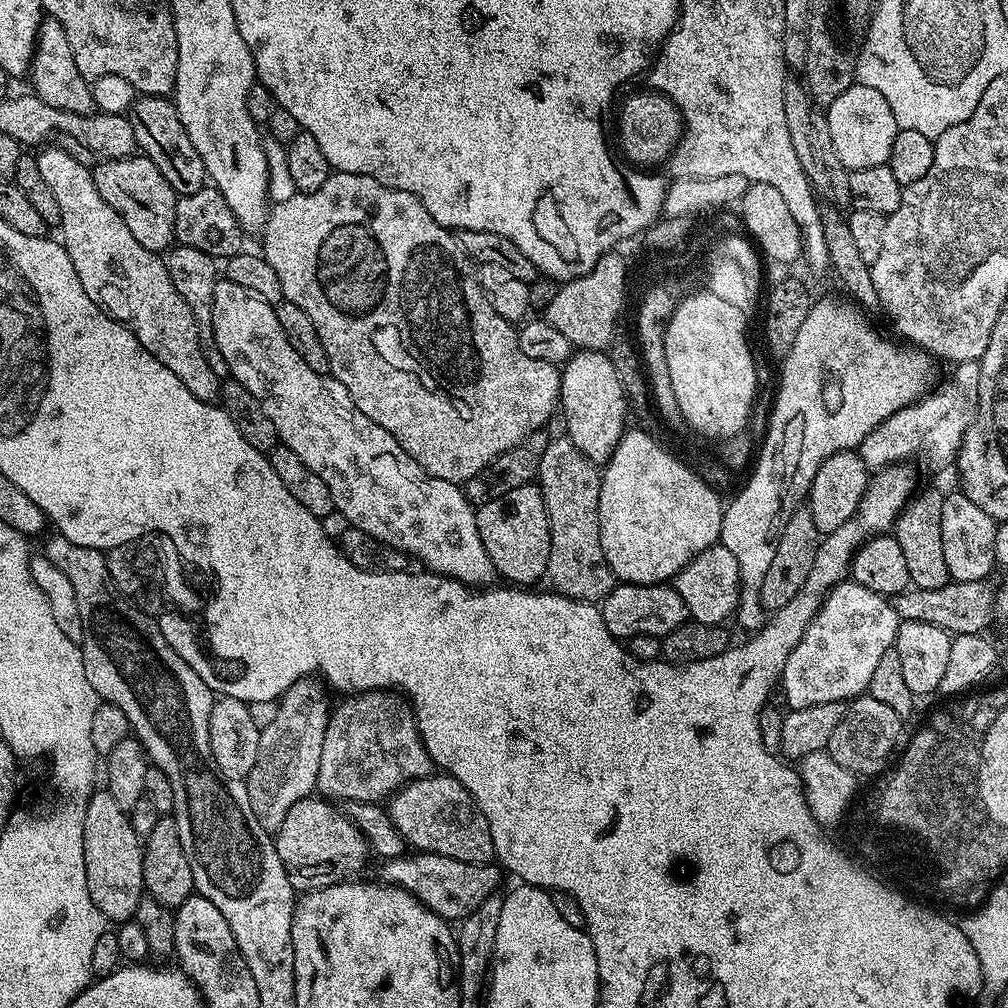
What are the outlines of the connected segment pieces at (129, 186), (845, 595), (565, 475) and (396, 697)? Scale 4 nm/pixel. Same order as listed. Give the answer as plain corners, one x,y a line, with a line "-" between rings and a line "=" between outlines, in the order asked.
133,154
124,160
106,160
92,168
92,181
94,186
98,186
98,194
114,206
130,234
134,234
146,250
160,254
173,247
174,206
178,197
150,158
=
841,582
835,588
828,589
823,604
816,612
816,617
806,626
798,646
786,658
784,673
780,676
778,684
784,687
784,700
789,709
818,706
818,702
838,702
839,700
851,702
857,696
867,693
870,678
882,659
882,654
890,650
896,643
896,632
902,621
894,610
891,599
887,596
874,594
874,590
866,590
866,586
851,582
=
566,438
549,439
540,459
538,477
538,487
552,531
546,580
561,596
594,605
603,602
618,583
602,554
598,518
601,475
601,469
587,460
574,442
=
377,690
357,692
341,700
344,701
337,708
335,705
331,709
322,742
322,763
318,766
316,786
325,797
340,802
384,802
411,780
433,775
434,765
420,737
412,705
403,695
392,690

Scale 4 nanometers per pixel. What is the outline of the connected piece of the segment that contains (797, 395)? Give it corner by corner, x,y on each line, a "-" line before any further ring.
817,299
806,314
794,337
794,346
790,346
790,354
782,358
780,389
772,404
772,417
768,420
768,433
764,436
760,457
744,489
732,501
727,501
724,509
719,543
734,554
740,575
740,601
736,604
734,620
744,628
752,628
748,630
759,630
764,625
766,610
760,601
762,578
766,578
766,570
770,570
782,526
786,526
790,514
807,497
814,474
818,474
818,466
834,454
856,450
880,423
915,403
933,387
933,357
915,346
887,340
856,304
844,300

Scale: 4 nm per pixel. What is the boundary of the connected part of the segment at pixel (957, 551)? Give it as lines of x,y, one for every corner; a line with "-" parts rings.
949,491
942,502
942,554
946,557
946,570
955,582
987,581
996,565
997,521
993,520
990,514
986,514
986,510
974,506
974,502
970,502
970,498
966,498
963,491
955,491

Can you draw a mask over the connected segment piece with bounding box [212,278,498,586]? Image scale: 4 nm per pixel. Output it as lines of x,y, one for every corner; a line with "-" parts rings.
217,279
212,295
212,329
218,342
218,350
222,350
222,358
226,358
231,379
238,381
258,402
262,402
262,410
270,414
270,422
274,422
274,430
279,443
290,446
322,482
330,489
330,498
334,498
335,511
346,514
351,527
370,534
370,538
378,538
378,542
394,546
399,552
405,552
413,561
421,560
423,567
429,572
437,572
439,576
449,576
469,586
492,586
497,583
498,573
494,562
486,554
486,546
482,546
482,538
478,534
476,508
464,495
461,485
452,484
449,480
434,478
382,426
375,424
358,406
354,406
354,398
331,374
321,374
310,370
290,346
282,326
278,326
276,309
262,298
242,290
238,282

